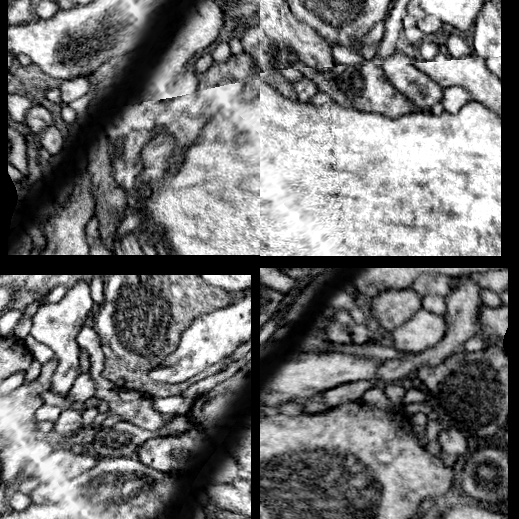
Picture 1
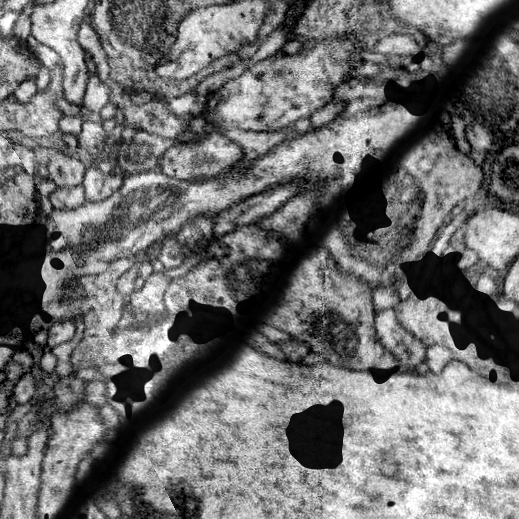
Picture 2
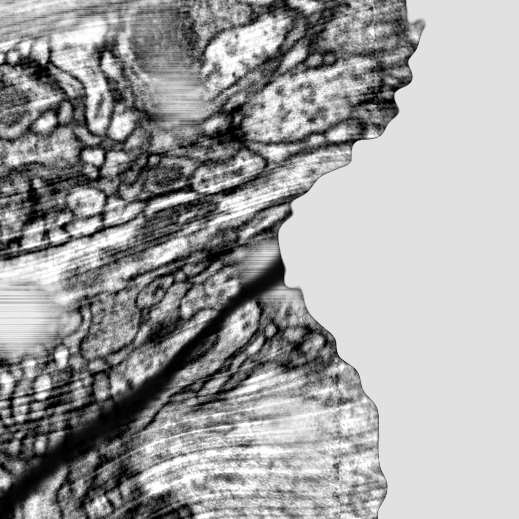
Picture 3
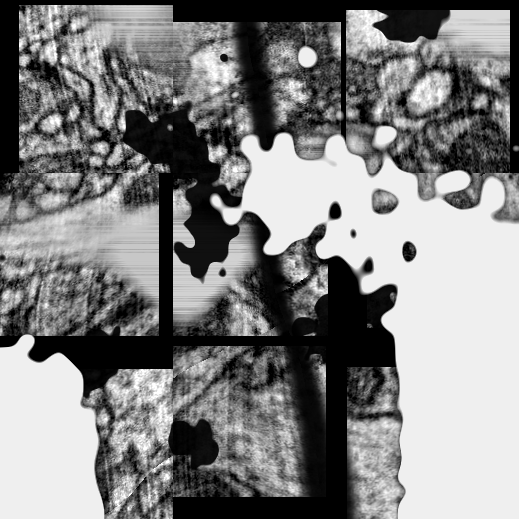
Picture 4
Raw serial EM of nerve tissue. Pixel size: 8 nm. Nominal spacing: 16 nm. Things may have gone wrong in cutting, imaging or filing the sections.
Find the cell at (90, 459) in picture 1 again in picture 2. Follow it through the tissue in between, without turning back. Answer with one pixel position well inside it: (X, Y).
(96, 184)

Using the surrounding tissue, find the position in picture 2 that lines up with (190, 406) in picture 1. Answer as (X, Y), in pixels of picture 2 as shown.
(204, 106)

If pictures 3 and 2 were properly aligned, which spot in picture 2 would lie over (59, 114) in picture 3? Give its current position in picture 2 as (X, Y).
(37, 84)

